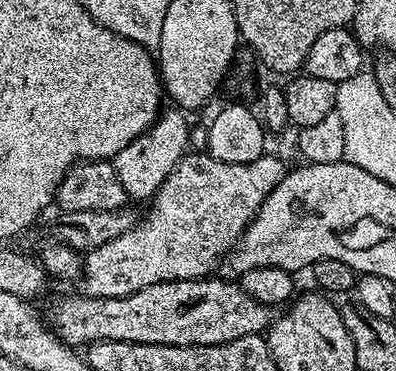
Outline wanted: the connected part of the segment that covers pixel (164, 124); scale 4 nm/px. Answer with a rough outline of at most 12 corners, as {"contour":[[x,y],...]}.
{"contour":[[165,109],[111,159],[129,199],[153,198],[207,125]]}

